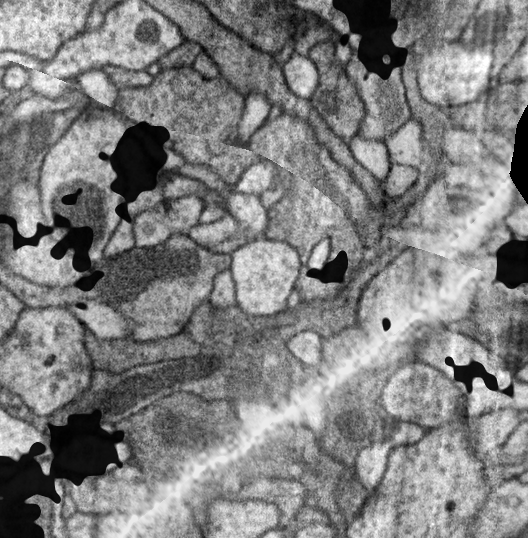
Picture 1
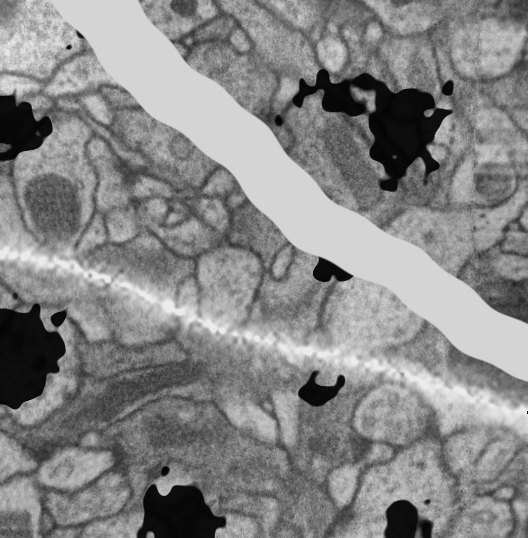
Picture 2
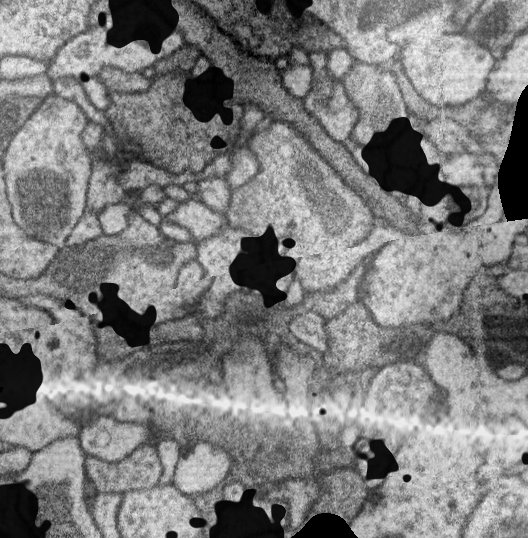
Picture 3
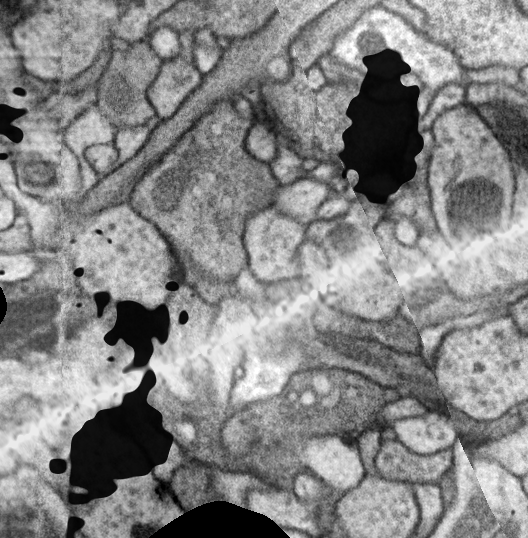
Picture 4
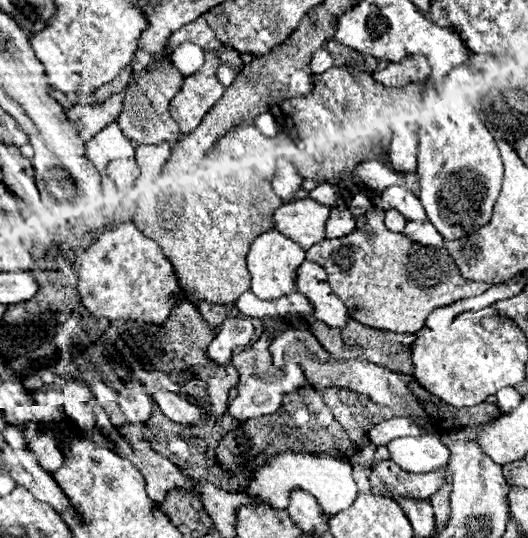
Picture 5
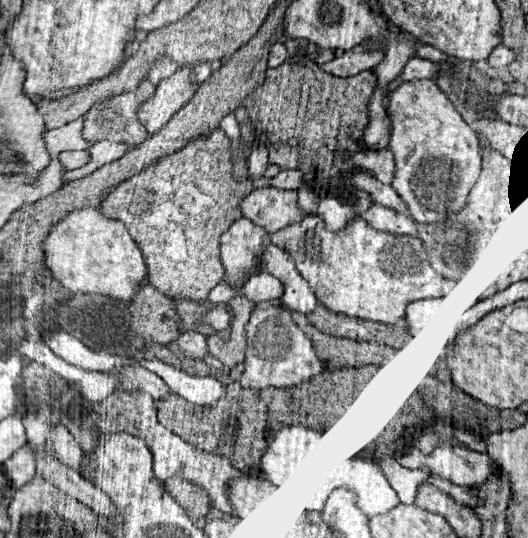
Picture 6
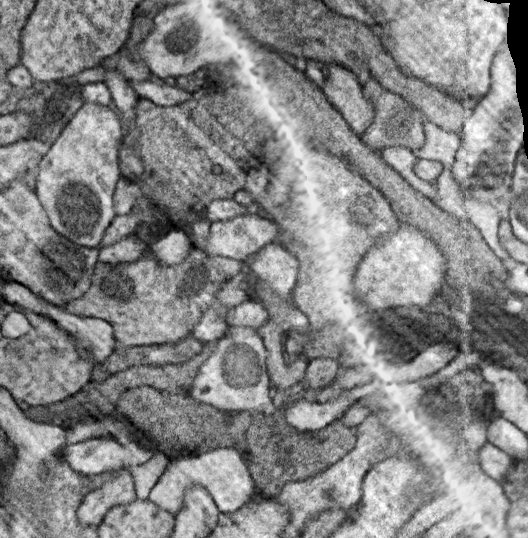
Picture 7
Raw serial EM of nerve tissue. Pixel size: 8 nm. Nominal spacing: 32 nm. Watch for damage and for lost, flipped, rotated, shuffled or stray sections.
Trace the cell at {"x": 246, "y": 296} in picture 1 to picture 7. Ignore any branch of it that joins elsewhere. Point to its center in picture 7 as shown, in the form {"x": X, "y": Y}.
{"x": 276, "y": 268}

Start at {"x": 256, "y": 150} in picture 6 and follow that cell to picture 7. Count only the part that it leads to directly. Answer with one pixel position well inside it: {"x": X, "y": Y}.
{"x": 258, "y": 176}

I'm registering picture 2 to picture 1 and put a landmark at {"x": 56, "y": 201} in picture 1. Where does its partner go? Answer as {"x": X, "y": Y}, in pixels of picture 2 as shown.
{"x": 30, "y": 193}

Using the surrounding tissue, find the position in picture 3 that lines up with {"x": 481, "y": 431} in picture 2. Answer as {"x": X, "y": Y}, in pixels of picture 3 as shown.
{"x": 492, "y": 415}

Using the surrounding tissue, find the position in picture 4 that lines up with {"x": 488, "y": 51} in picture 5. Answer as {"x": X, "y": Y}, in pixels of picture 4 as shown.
{"x": 480, "y": 67}

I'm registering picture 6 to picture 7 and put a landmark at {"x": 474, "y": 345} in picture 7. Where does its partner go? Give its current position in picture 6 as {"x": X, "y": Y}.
{"x": 24, "y": 333}

